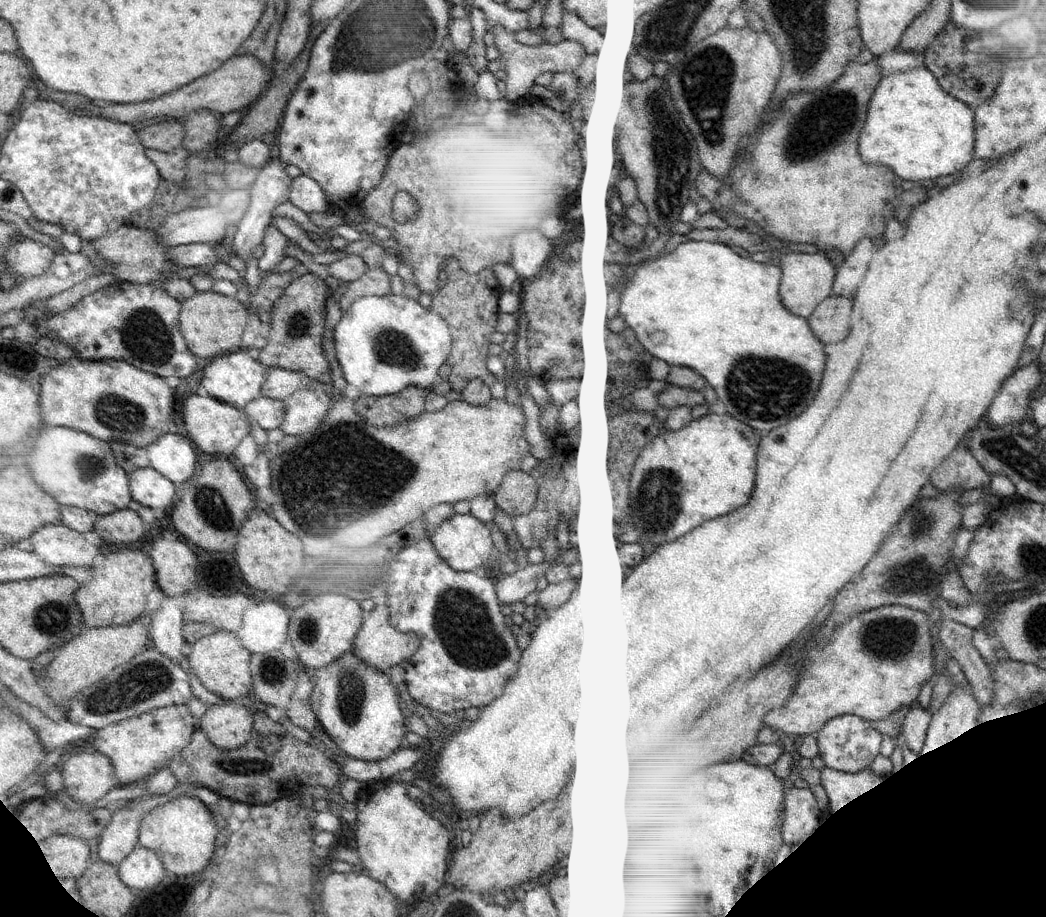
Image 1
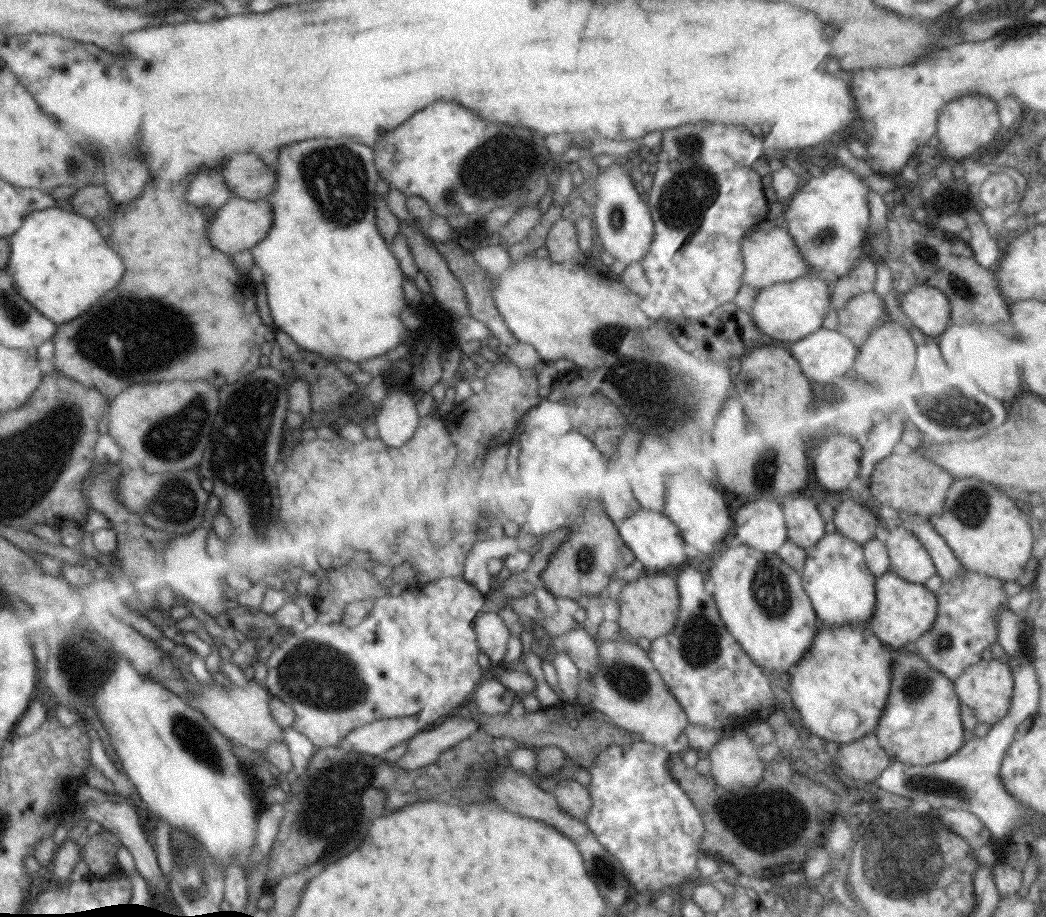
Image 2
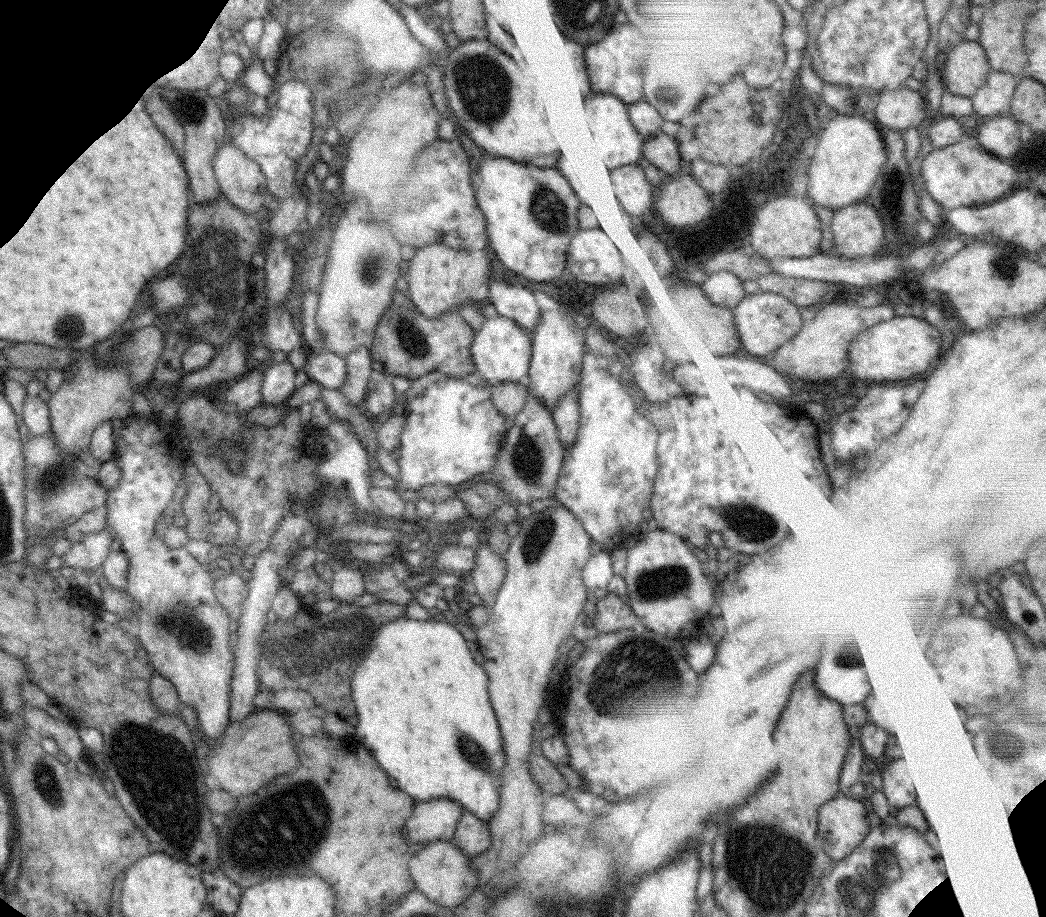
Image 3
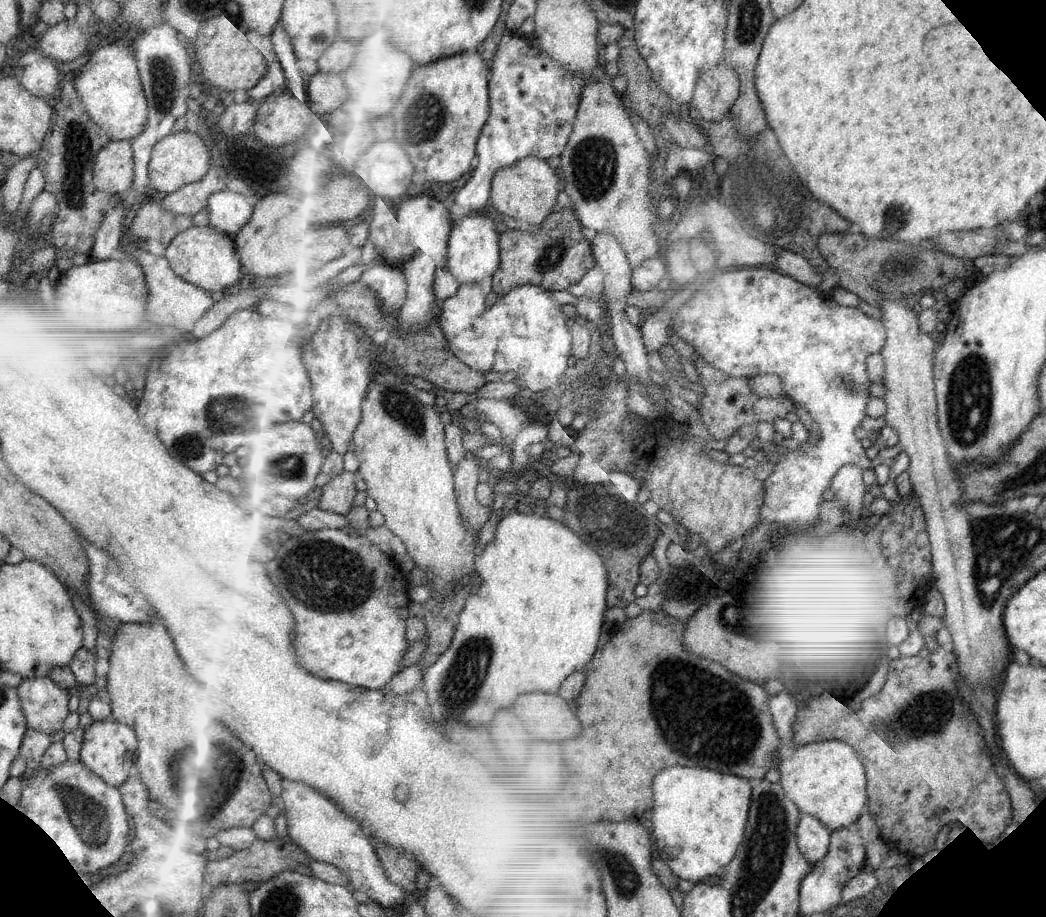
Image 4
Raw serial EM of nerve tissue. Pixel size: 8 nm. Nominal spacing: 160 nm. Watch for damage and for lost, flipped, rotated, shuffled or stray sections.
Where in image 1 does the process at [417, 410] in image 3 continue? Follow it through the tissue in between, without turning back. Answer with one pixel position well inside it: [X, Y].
[387, 342]

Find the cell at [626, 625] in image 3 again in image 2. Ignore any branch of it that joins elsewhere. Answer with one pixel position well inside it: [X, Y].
[561, 244]

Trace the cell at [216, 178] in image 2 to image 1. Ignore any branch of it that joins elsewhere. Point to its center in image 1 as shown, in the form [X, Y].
[848, 277]

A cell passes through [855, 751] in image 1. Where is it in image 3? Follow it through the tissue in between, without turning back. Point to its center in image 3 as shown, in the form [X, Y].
[842, 826]

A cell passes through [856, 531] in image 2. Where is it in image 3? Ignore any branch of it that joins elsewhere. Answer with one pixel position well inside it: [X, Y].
[661, 151]

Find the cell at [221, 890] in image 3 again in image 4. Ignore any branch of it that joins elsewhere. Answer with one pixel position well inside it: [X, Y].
[784, 707]

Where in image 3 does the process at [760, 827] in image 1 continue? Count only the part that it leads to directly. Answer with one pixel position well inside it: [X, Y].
[970, 665]

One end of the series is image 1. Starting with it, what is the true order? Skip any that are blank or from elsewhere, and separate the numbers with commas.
1, 2, 4, 3

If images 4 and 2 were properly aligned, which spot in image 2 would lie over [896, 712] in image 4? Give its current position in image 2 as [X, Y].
[44, 481]

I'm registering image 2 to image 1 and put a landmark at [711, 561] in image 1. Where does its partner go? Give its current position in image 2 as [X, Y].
[497, 91]

